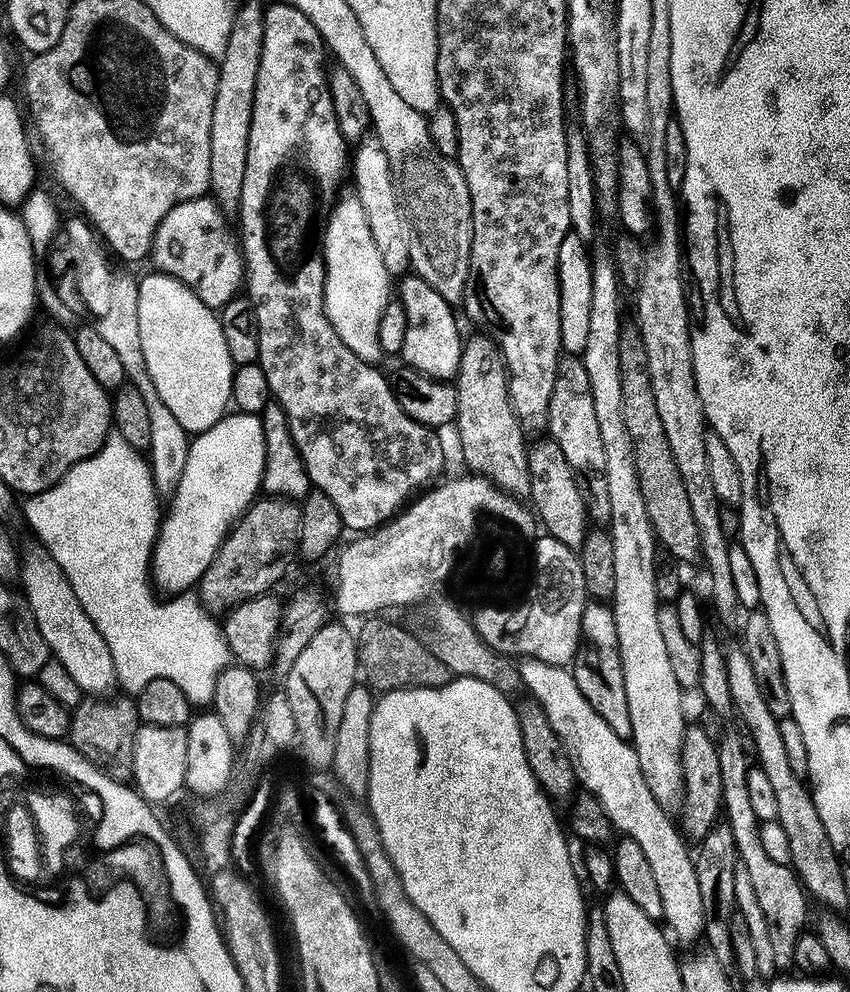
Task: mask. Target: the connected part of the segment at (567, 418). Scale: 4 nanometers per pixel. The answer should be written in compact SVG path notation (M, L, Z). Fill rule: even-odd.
M565 355L560 361L554 378L554 394L550 394L546 432L554 442L558 442L558 450L562 450L566 462L570 462L570 470L574 470L578 494L582 494L589 521L596 526L607 525L611 510L606 482L606 457L597 415L594 414L589 375L586 374L586 366L580 356Z

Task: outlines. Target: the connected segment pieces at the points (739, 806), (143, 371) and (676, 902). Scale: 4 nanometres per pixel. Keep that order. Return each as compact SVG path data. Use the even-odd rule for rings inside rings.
M720 729L717 741L719 765L722 771L723 805L722 810L726 822L734 834L739 861L753 883L754 894L761 904L765 915L766 926L769 927L769 939L774 951L774 964L777 971L793 967L795 943L804 931L806 922L806 902L808 896L791 865L774 862L763 849L760 832L761 821L751 809L750 797L747 796L746 774L750 767L744 736L742 732Z
M118 272L113 277L113 283L118 287L118 306L114 306L108 315L97 318L94 326L102 338L109 343L110 348L117 352L118 358L121 359L125 379L145 399L150 421L150 442L146 456L150 461L152 480L156 487L157 497L171 498L182 478L182 470L186 470L190 434L178 424L178 420L171 414L169 407L166 406L165 402L162 402L162 397L158 394L158 389L148 374L142 344L140 344L137 281Z
M525 658L519 661L518 667L521 685L532 691L531 699L544 709L554 734L558 734L574 766L583 791L591 792L598 802L602 802L617 833L634 838L646 853L646 863L662 893L663 923L667 931L677 945L699 941L704 930L704 911L702 894L698 894L696 861L690 848L688 852L689 845L677 821L658 806L654 794L650 794L650 786L646 786L646 778L642 778L642 766L638 766L638 754L631 743L618 738L618 734L594 714L594 706L582 698L582 690L578 690L578 682L567 667Z

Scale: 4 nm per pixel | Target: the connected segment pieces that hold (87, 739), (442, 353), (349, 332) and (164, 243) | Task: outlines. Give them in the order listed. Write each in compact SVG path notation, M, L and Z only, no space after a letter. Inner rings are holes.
M120 694L117 700L108 699L112 698L81 700L77 708L71 709L66 736L72 747L84 753L110 778L128 782L133 779L132 755L136 732L141 728L140 715L136 713L135 699L124 694Z
M404 274L399 277L399 280L400 296L398 296L398 302L404 308L404 313L408 316L406 338L402 342L399 351L399 355L401 357L404 356L403 363L422 374L434 377L435 380L451 381L458 370L460 349L462 347L460 328L456 325L455 314L452 313L455 312L453 305L448 304L446 298L442 298L442 294L438 294L438 290L434 290L434 286L430 286L430 282L426 282L418 275Z
M354 194L344 196L332 208L328 225L324 228L324 313L330 318L330 326L358 354L358 358L376 362L382 356L378 330L382 314L390 303L388 279L390 273L378 254L374 234L370 234L370 222L362 210L362 202Z
M211 195L182 202L162 218L150 253L155 271L173 276L186 285L198 286L202 302L215 310L224 308L246 284L244 254L233 229L232 232L228 229L228 220Z

